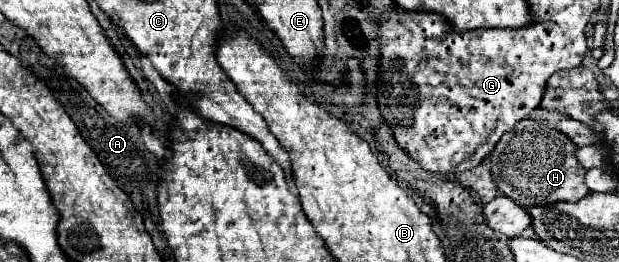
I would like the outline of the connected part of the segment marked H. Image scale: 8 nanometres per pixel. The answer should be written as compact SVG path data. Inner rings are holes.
M521 120L507 132L491 154L491 174L497 188L521 206L543 206L553 202L577 202L589 194L583 178L585 168L575 158L575 144L555 128L535 120Z

